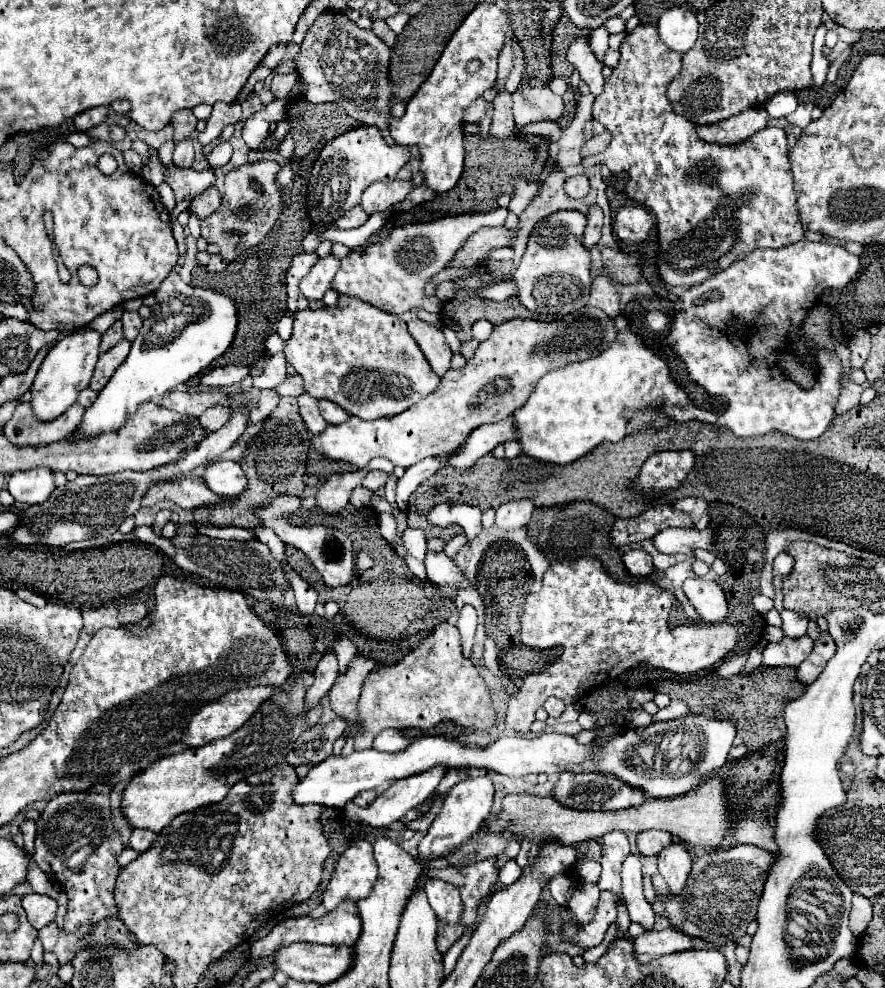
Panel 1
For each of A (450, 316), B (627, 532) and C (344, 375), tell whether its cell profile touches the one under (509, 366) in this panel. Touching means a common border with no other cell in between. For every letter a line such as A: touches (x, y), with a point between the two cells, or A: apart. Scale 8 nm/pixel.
A: touches (516, 317)
B: apart
C: touches (398, 413)

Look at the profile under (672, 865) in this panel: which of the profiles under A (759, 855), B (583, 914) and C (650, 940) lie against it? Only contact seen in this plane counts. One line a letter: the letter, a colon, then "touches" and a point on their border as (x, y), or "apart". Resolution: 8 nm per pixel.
A: touches (685, 882)
B: apart
C: apart

